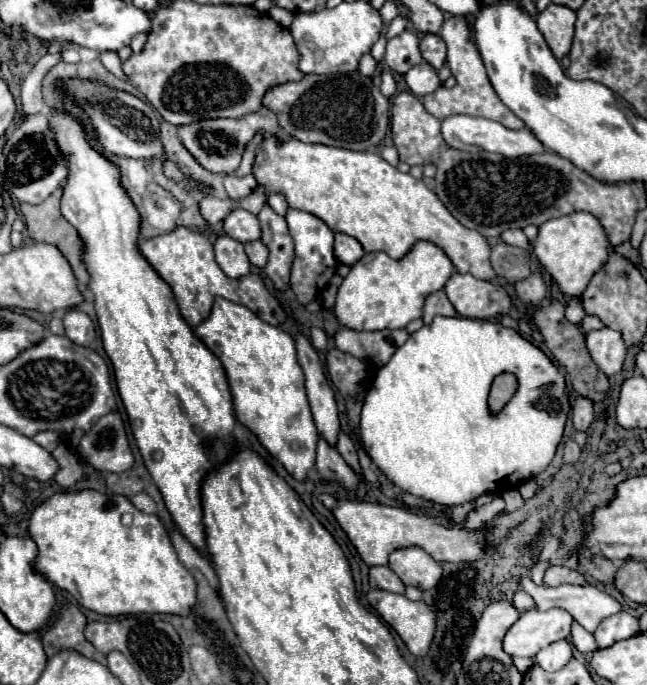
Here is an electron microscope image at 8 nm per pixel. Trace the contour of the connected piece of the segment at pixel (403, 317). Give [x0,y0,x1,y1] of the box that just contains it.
[335,242,453,332]

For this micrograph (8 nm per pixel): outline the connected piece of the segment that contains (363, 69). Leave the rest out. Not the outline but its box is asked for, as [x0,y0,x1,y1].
[359,54,377,76]

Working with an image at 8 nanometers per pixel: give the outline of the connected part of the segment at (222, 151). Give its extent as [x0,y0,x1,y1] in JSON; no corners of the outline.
[177,106,281,174]

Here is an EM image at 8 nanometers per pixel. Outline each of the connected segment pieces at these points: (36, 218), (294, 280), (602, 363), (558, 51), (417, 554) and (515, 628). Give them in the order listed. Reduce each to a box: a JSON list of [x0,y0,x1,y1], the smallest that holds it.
[[21,184,89,292],[285,208,339,306],[585,328,627,376],[537,4,575,60],[389,548,443,590],[503,608,573,658]]

